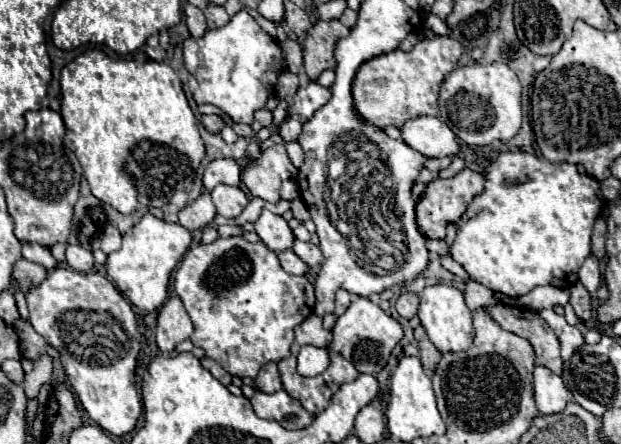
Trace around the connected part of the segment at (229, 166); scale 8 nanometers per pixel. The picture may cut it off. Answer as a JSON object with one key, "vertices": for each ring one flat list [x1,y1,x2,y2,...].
{"vertices":[[232,158,212,160,204,170,204,188,212,190,218,184,240,186,242,184,242,168]]}

